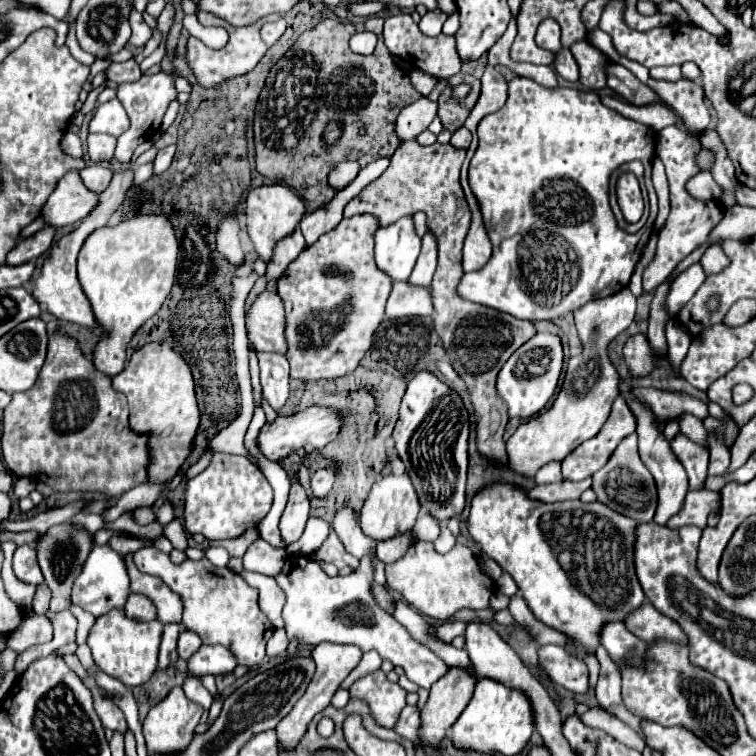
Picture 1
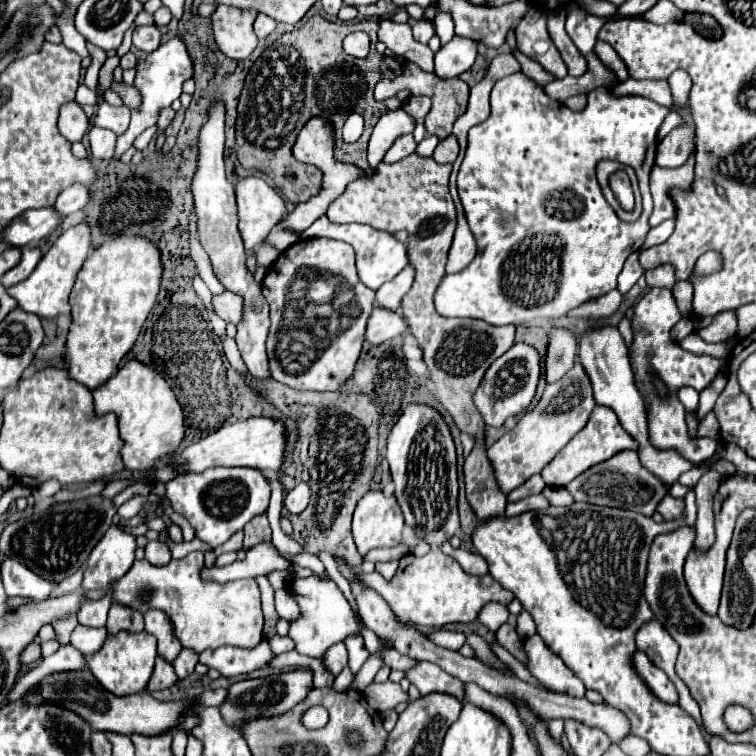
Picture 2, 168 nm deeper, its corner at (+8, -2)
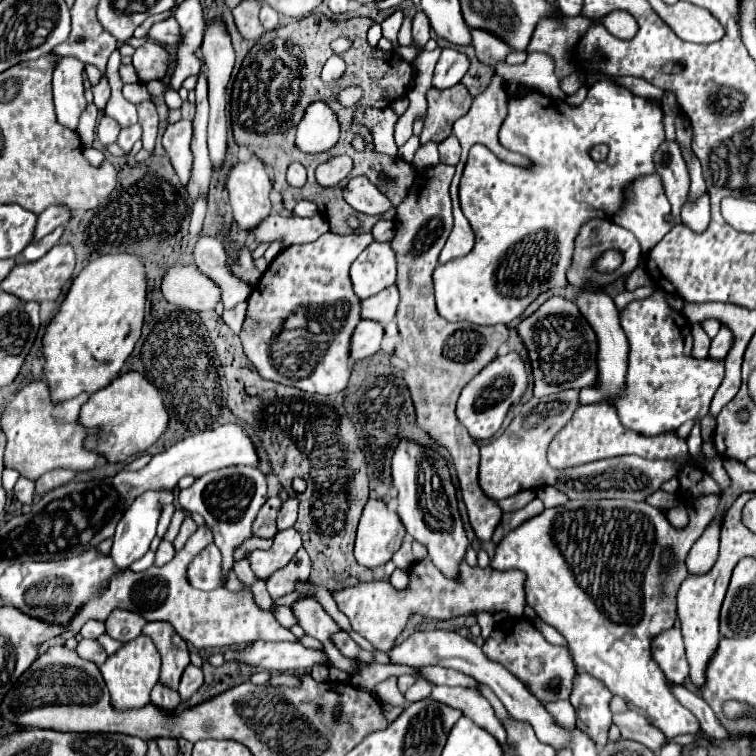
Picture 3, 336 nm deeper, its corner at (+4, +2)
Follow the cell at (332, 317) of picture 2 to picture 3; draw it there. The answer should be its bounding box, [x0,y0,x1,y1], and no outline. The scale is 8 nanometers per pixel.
[239,233,373,395]

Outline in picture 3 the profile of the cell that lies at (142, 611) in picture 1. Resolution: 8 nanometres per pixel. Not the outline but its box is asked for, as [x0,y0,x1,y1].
[105,611,145,643]

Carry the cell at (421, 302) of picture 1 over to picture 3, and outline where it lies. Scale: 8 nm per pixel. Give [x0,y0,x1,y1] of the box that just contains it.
[351,321,383,361]

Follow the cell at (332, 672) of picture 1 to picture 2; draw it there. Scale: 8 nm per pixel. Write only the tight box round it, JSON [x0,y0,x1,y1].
[323,643,347,677]

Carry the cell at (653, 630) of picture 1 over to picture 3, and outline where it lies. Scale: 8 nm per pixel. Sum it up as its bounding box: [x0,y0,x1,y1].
[653,627,689,683]

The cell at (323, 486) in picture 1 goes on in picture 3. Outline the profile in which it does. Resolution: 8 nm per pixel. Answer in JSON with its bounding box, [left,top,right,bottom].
[277,497,299,531]

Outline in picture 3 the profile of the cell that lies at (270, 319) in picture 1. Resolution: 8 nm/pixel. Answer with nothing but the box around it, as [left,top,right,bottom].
[159,265,221,311]

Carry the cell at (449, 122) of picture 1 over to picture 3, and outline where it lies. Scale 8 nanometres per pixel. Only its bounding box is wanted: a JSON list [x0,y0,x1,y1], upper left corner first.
[419,83,473,145]

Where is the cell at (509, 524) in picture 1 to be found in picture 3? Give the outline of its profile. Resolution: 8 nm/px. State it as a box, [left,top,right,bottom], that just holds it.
[491,495,719,737]

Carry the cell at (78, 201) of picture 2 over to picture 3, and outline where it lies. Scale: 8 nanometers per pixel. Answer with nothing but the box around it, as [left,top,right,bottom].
[33,207,69,241]

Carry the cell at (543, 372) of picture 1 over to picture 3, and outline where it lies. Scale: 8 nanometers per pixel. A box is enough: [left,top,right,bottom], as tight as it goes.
[457,353,529,441]

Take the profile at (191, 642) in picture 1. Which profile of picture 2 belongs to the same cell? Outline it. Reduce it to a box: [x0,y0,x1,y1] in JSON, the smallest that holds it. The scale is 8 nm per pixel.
[173,647,199,679]

